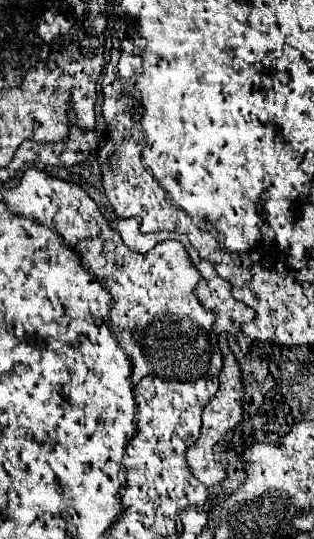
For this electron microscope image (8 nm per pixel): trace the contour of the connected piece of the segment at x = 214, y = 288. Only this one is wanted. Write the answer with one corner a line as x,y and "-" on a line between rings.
198,260
196,268
202,276
196,294
206,308
216,312
214,332
238,334
242,324
252,322
256,318
256,312
232,296
232,286
228,286
228,280
216,276
216,270
208,260

